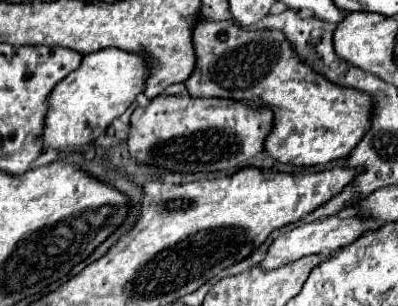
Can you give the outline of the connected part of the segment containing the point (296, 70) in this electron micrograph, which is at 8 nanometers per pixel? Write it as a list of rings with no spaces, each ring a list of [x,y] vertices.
[[[200,21],[194,29],[196,69],[186,81],[192,97],[226,97],[266,105],[274,111],[274,131],[264,149],[280,163],[324,165],[348,157],[372,125],[374,101],[368,93],[328,81],[300,61],[282,31],[246,31],[228,21]]]

